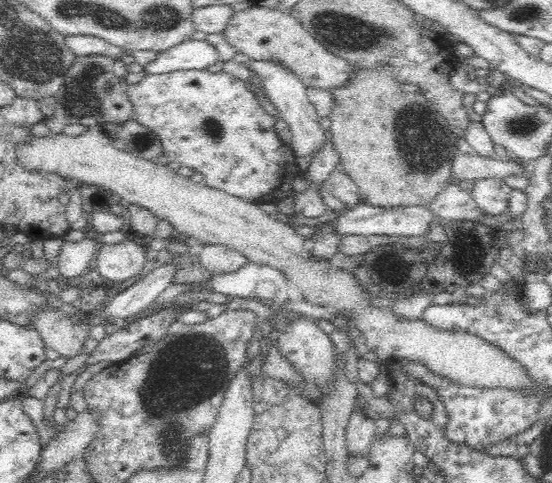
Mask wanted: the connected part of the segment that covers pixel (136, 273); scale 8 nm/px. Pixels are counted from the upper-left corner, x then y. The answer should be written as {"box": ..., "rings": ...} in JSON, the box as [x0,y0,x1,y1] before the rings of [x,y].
{"box":[92,241,150,283],"rings":[[[134,241],[120,244],[102,244],[92,267],[102,279],[114,283],[124,283],[132,277],[138,278],[146,265],[150,252]]]}

